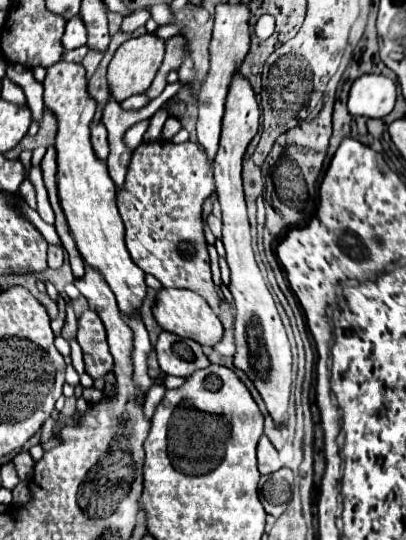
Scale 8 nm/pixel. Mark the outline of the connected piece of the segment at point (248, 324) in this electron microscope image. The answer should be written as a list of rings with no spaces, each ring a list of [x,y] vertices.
[[[237,74],[233,78],[233,86],[227,94],[225,104],[225,116],[223,116],[223,130],[221,130],[221,142],[219,150],[213,158],[213,170],[215,170],[215,184],[217,184],[217,200],[223,210],[223,244],[227,250],[227,264],[231,268],[231,284],[229,290],[235,298],[235,368],[243,370],[249,380],[259,390],[273,422],[277,428],[287,424],[287,408],[289,408],[289,396],[291,396],[291,346],[285,334],[285,328],[281,324],[279,312],[275,308],[273,296],[259,272],[255,252],[251,246],[251,232],[249,232],[249,220],[247,220],[247,206],[243,198],[243,186],[241,186],[241,162],[243,154],[253,140],[253,136],[259,130],[259,106],[253,94],[251,84]]]

